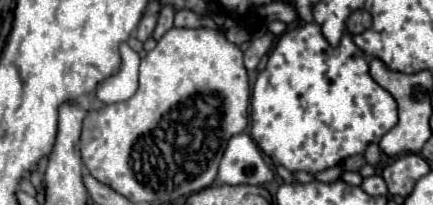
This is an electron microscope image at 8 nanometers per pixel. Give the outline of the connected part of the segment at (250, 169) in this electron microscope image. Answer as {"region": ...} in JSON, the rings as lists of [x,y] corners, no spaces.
{"region":[[[237,134],[229,140],[217,174],[221,184],[265,184],[273,178],[261,150],[247,134]]]}

